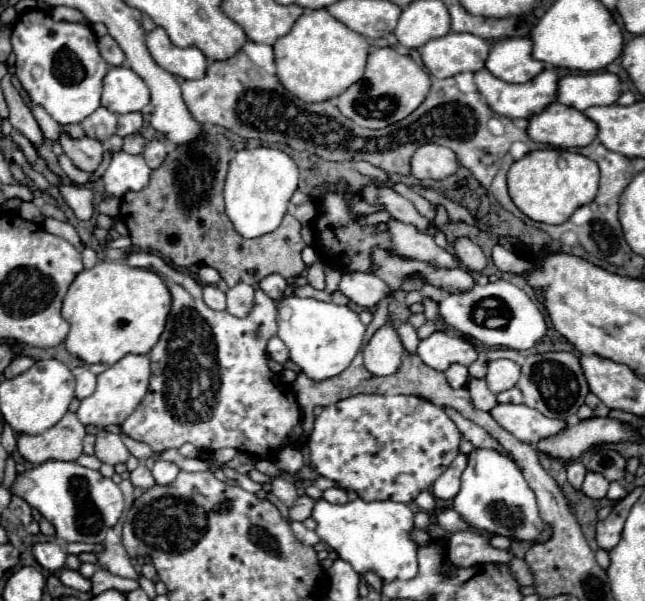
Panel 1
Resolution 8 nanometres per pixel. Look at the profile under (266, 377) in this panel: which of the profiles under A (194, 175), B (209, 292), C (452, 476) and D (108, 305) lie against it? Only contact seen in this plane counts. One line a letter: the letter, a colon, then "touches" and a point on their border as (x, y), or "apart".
A: touches (161, 258)
B: touches (206, 303)
C: apart
D: touches (168, 291)

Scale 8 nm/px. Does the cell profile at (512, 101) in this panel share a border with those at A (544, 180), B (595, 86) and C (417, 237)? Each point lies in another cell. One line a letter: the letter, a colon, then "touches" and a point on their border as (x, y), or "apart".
A: apart
B: touches (556, 88)
C: apart

